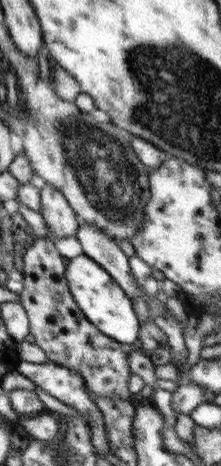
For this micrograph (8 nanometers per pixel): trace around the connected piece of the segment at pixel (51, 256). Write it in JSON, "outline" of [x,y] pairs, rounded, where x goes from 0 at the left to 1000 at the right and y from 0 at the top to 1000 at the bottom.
{"outline":[[[181,506],[104,547],[109,614],[90,650],[131,682],[131,710],[226,777],[367,800],[407,850],[452,848],[570,858],[588,848],[579,815],[588,781],[566,745],[462,717],[362,665],[299,605],[312,556],[281,549],[235,511]]]}

